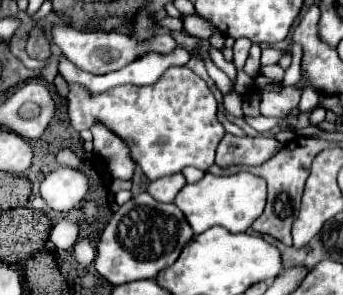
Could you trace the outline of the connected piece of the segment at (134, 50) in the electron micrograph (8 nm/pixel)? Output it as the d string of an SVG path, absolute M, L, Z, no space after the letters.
M56 24L56 26L52 26L52 36L54 36L54 44L60 46L64 56L72 64L76 64L80 70L86 70L92 74L108 74L108 72L120 70L144 52L170 53L177 48L177 44L170 34L156 35L148 44L138 44L130 36L118 34L118 32L80 32L80 30L72 30L68 26Z

